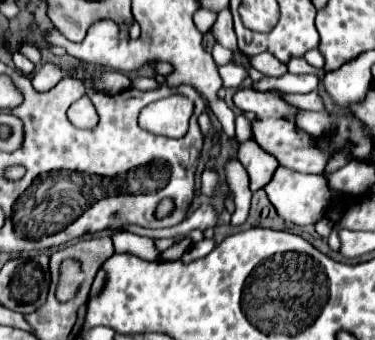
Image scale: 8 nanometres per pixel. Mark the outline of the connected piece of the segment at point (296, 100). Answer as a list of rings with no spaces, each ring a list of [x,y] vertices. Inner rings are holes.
[[[317,90],[308,94],[282,93],[283,99],[290,105],[308,111],[322,111],[324,104]]]

